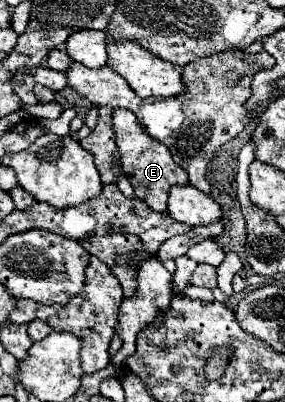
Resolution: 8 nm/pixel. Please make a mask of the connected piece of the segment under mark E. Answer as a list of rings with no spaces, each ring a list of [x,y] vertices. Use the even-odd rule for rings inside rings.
[[[114,109],[112,113],[112,129],[116,137],[118,151],[122,155],[122,169],[128,181],[134,187],[134,193],[138,199],[142,199],[150,209],[154,211],[166,211],[168,205],[168,191],[172,185],[186,185],[188,177],[186,171],[174,163],[170,151],[164,143],[156,141],[142,129],[142,125],[136,121],[136,115],[128,109]]]

